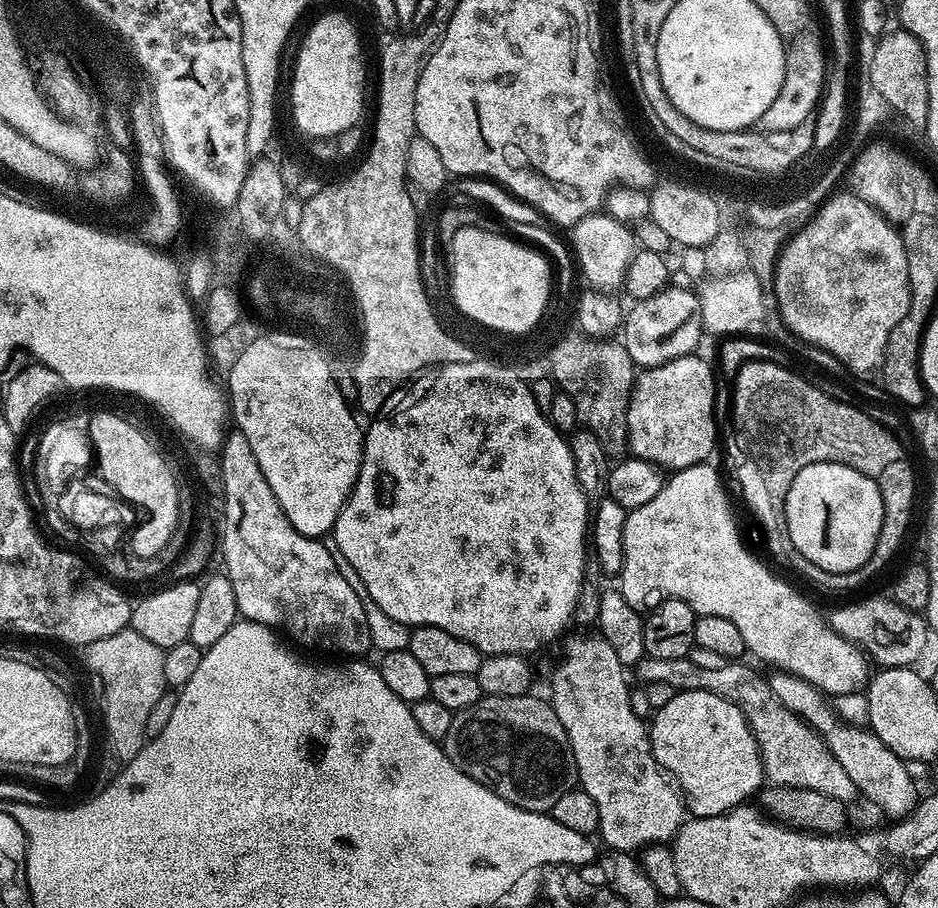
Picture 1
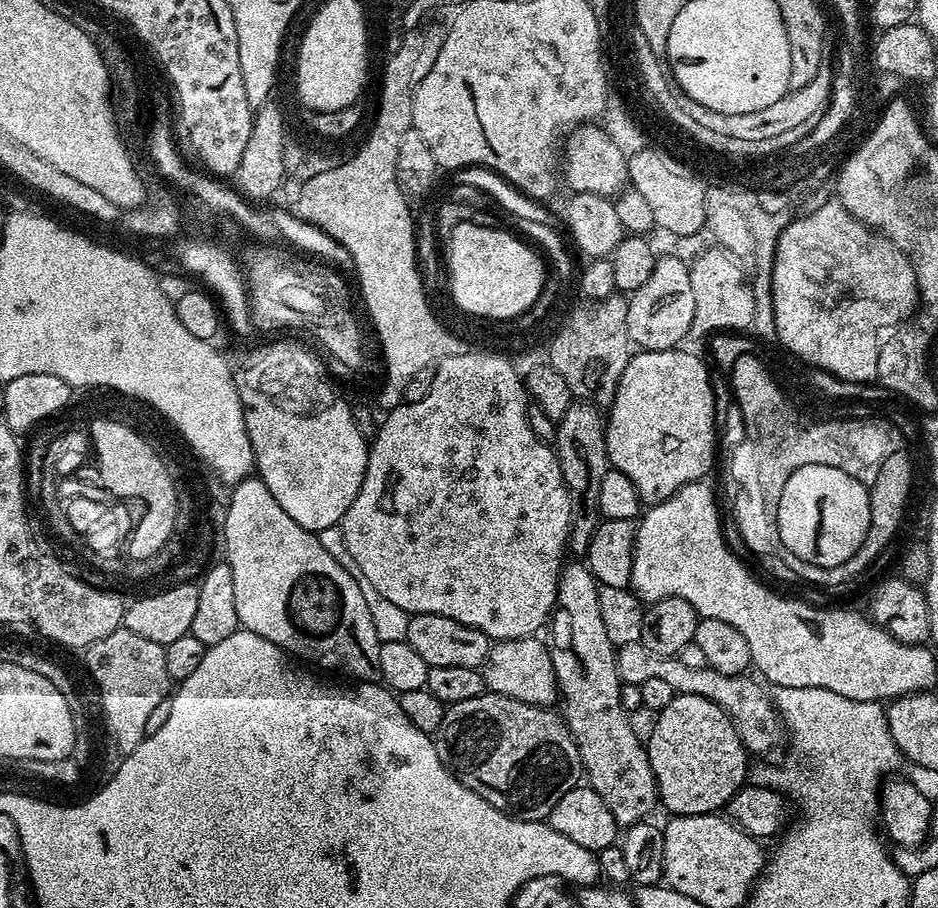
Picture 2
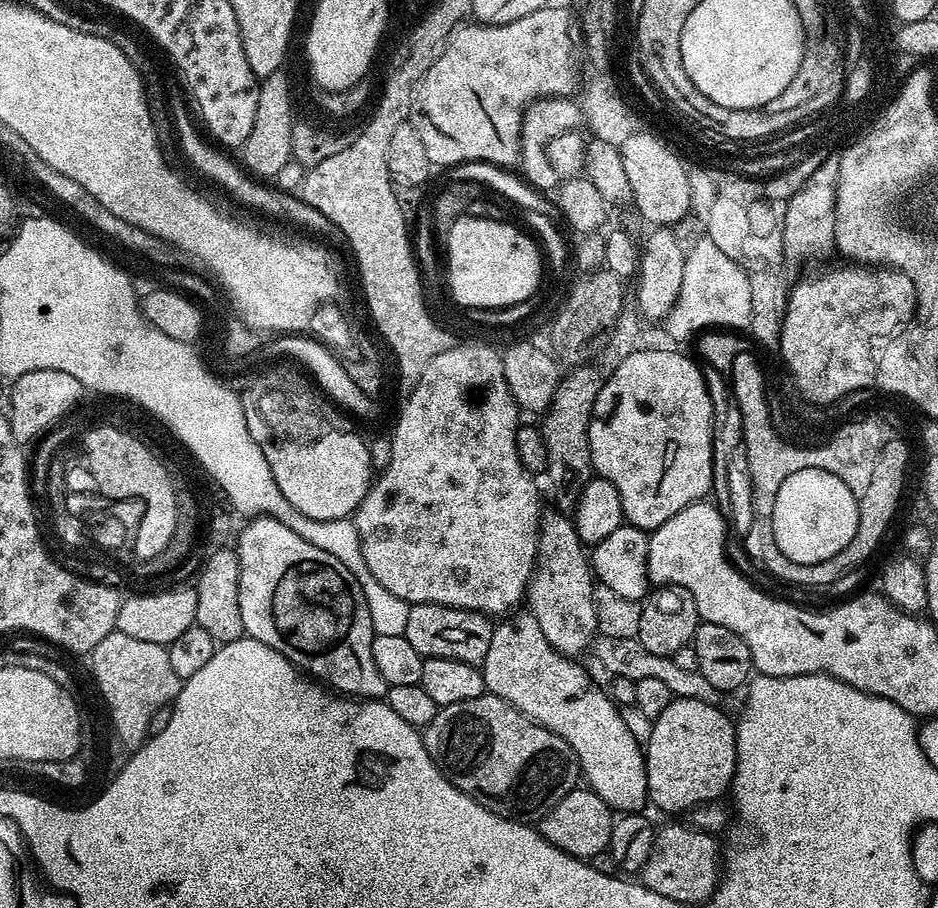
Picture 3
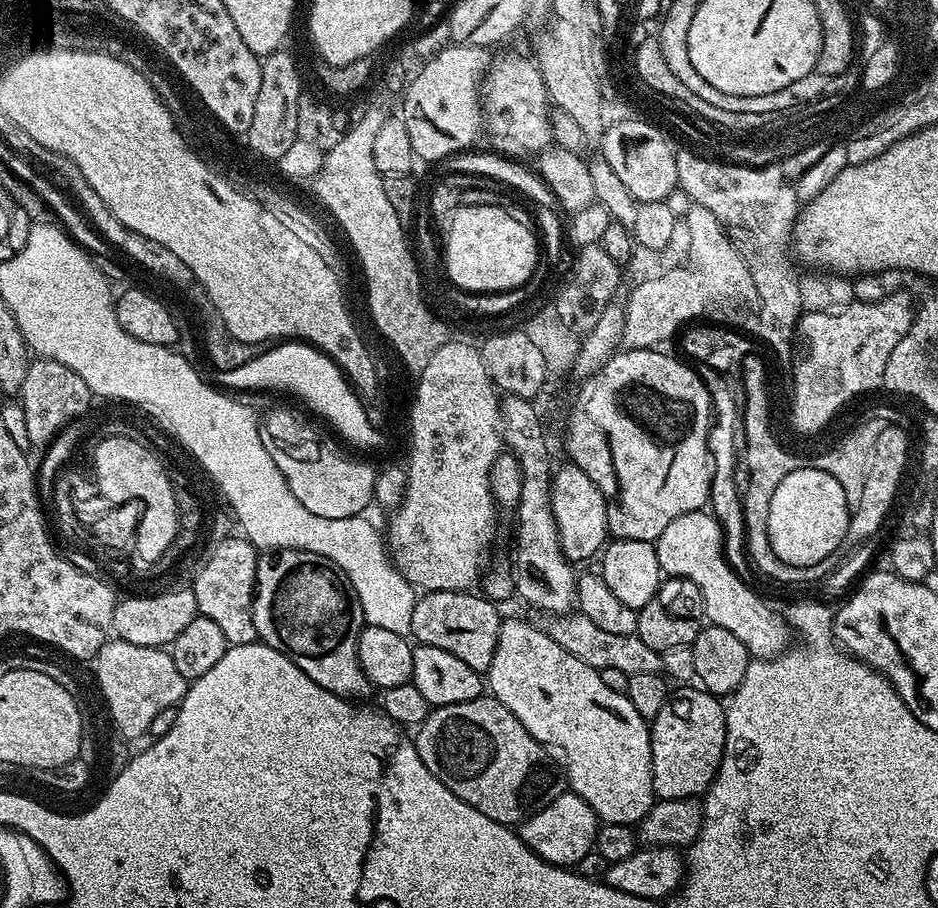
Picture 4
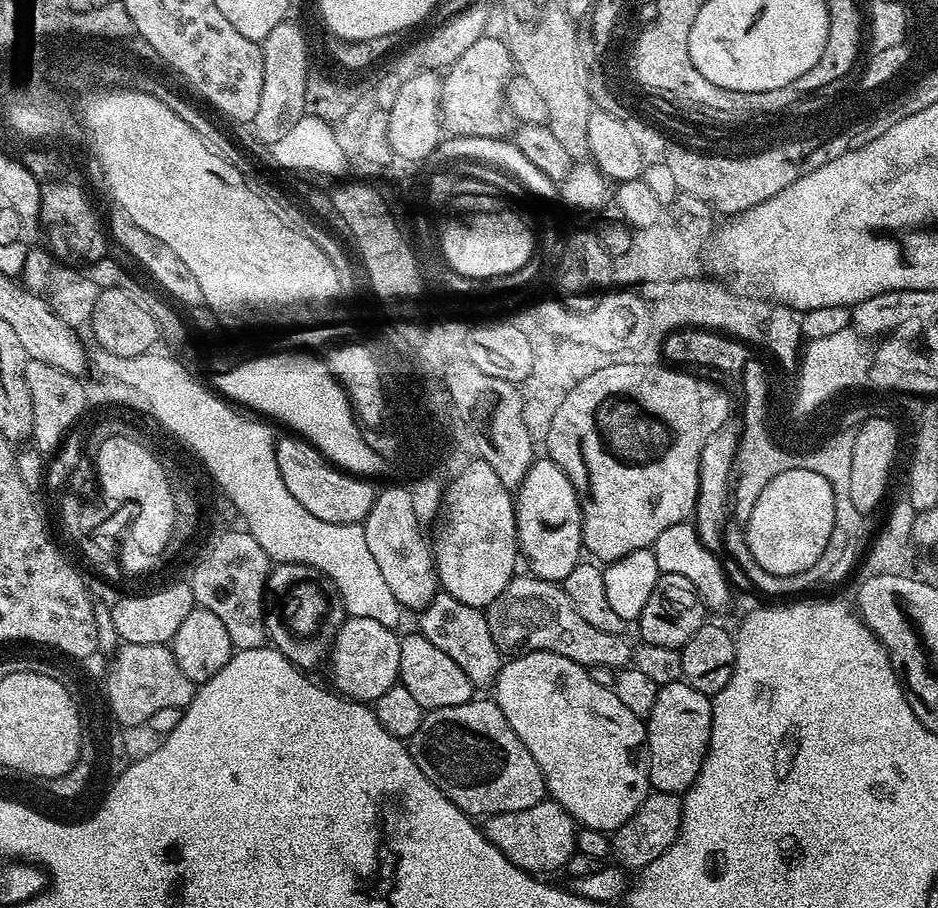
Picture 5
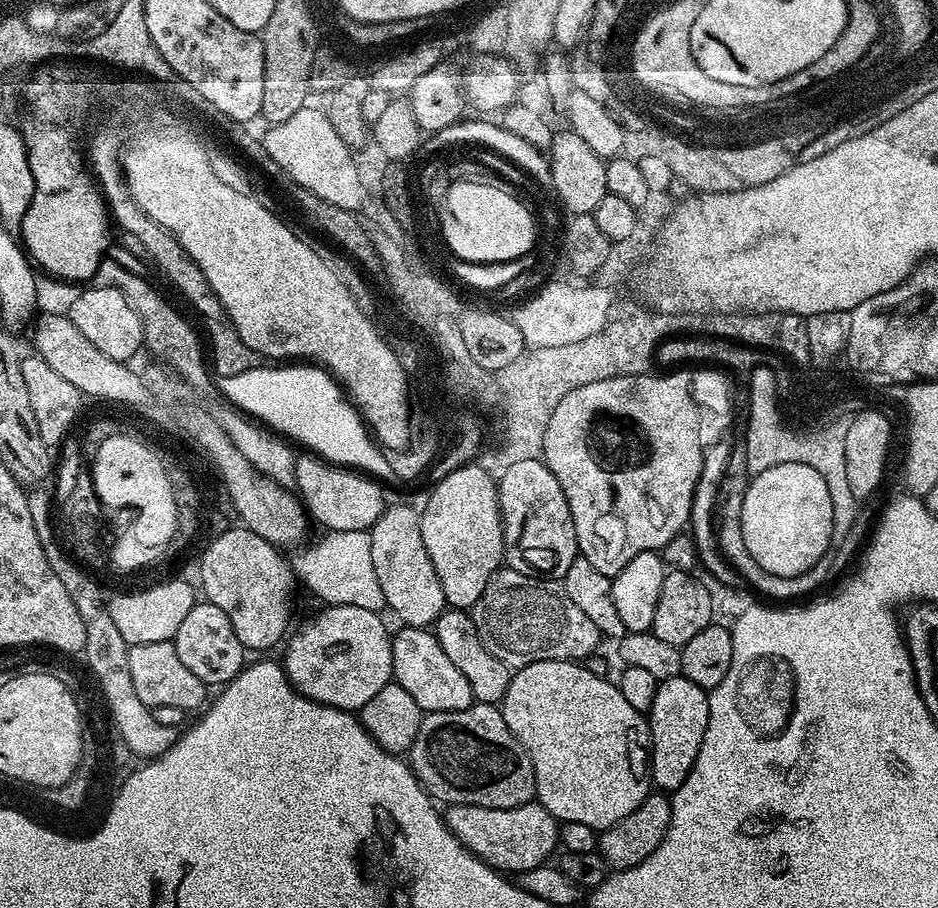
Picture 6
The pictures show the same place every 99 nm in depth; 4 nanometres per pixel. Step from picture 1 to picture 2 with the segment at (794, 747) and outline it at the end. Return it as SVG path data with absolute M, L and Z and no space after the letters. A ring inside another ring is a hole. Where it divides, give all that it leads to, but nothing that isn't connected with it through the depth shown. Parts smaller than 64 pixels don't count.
M642 643L627 644L619 648L616 653L616 665L623 683L641 684L649 678L662 678L668 685L674 686L679 695L694 694L698 698L714 702L714 706L718 706L728 715L738 738L744 743L745 752L753 757L768 756L771 752L779 750L783 740L785 743L786 732L782 727L780 713L776 711L773 697L769 693L767 696L764 693L765 685L759 679L751 680L751 675L727 676L718 674L718 670L709 667L693 670L675 656L659 656L646 650Z

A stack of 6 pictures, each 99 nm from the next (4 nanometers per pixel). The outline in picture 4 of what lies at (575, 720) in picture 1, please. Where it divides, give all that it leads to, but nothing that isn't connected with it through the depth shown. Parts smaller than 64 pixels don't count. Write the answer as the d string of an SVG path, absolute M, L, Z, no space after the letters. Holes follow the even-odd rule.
M544 476L544 488L532 488L526 482L514 511L520 517L516 520L516 568L514 567L514 592L528 604L541 608L547 614L568 614L576 608L576 577L573 561L564 557L558 538L558 526L552 517L552 476Z

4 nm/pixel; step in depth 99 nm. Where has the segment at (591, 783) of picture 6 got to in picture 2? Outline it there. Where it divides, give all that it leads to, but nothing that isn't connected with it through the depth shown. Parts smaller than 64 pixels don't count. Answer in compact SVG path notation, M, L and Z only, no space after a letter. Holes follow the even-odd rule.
M536 636L517 640L498 640L489 647L488 656L482 665L484 687L510 698L518 698L527 704L555 705L558 700L556 671L552 665L549 645ZM544 643L544 644L543 644Z

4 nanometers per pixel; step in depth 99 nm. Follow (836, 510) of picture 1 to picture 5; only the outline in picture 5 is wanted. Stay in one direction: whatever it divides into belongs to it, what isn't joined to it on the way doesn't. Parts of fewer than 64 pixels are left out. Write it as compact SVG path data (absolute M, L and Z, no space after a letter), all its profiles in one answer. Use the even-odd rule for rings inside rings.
M786 470L762 490L746 522L750 552L758 566L772 575L802 574L822 558L835 521L836 499L830 482L814 470Z

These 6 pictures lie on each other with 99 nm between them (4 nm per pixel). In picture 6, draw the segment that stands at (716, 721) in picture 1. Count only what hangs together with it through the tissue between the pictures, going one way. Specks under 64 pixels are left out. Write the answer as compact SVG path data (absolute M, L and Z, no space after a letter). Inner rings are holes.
M682 674L661 680L656 685L654 706L647 712L646 719L650 733L650 780L657 789L671 794L678 786L682 786L682 782L686 782L686 774L690 774L694 758L698 758L698 750L702 746L702 734L706 734L708 721L708 692L690 682Z

